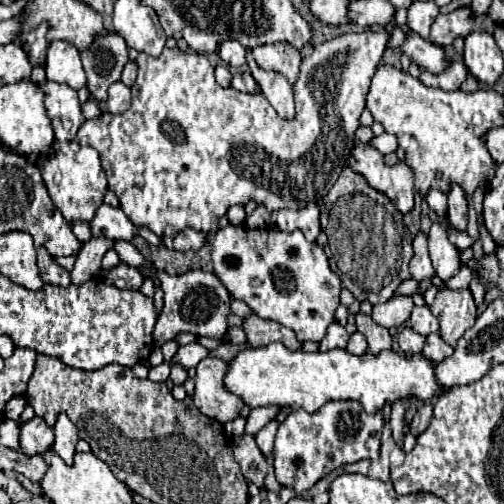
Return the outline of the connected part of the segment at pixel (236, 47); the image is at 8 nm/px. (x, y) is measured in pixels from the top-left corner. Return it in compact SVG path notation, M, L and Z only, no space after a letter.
M224 41L218 49L218 55L230 67L242 67L246 63L246 49L238 41Z

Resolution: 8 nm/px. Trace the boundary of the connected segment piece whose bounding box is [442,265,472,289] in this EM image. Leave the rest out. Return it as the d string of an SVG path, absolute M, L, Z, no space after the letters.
M462 265L460 271L452 279L444 281L442 285L444 287L450 287L450 289L466 289L468 283L470 283L470 279L472 279L472 269L468 265Z

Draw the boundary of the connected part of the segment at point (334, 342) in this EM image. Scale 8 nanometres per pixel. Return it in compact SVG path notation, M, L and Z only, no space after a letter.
M332 323L324 335L324 339L320 341L320 349L318 351L332 351L332 349L346 349L346 343L348 343L350 335L348 331L340 325L340 323Z

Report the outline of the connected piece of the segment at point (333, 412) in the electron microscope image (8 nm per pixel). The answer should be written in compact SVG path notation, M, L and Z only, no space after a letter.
M330 401L316 413L306 413L302 409L290 411L280 423L274 441L272 459L278 483L300 493L340 465L356 463L360 459L378 459L384 425L382 411L366 415L364 407L354 401Z

